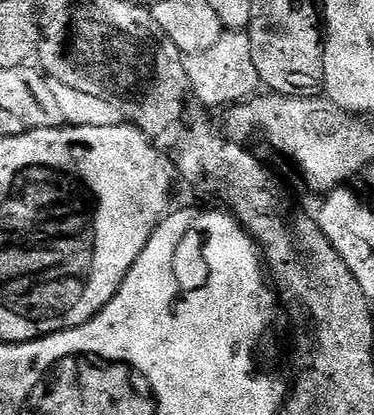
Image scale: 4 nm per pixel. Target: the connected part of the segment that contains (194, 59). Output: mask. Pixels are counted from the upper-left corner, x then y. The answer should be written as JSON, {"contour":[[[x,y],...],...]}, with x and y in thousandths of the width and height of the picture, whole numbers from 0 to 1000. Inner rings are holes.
{"contour":[[[599,72],[570,116],[545,128],[503,133],[492,140],[495,176],[505,176],[508,210],[532,246],[556,263],[604,260],[631,243],[647,243],[679,227],[695,207],[687,157],[676,157],[671,87],[658,72]]]}

